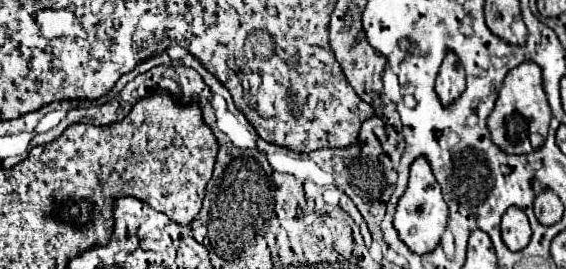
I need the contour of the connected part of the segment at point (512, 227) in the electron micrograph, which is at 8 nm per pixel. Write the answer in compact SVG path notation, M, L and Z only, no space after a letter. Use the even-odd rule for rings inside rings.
M509 207L501 219L501 235L509 249L521 251L531 239L531 227L527 215L519 207Z

